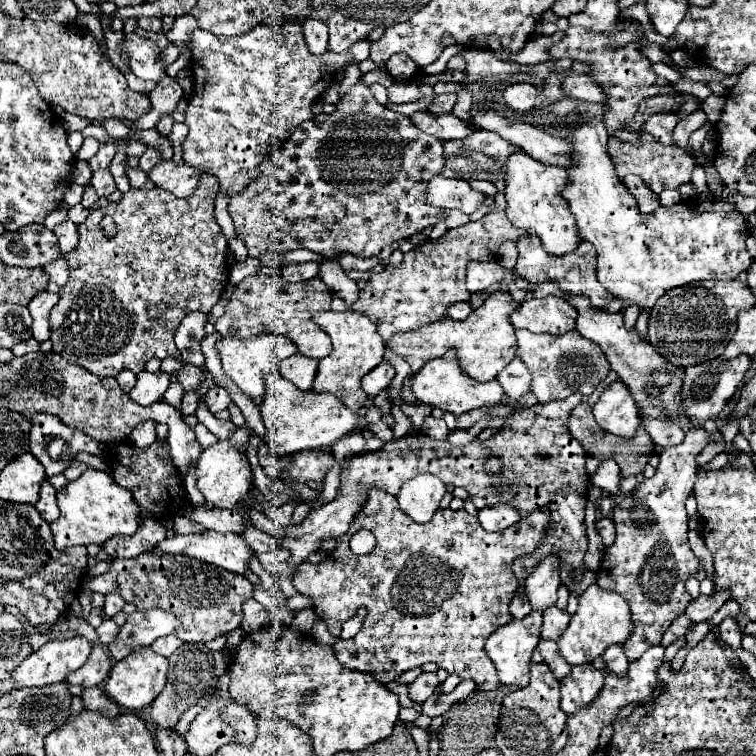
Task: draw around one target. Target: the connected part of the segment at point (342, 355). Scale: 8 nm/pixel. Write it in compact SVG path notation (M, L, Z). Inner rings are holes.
M318 311L312 321L322 327L330 339L332 339L332 353L324 359L320 359L318 365L318 373L314 379L314 387L312 391L316 393L332 393L336 395L346 407L350 407L352 411L358 411L360 407L366 405L368 395L362 391L360 387L360 379L374 369L378 363L384 361L384 339L378 335L376 325L358 311L344 311L344 313L336 313L336 311Z

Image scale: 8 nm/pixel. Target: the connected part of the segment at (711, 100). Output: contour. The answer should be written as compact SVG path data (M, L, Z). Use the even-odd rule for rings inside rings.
M710 95L710 97L702 103L702 111L706 113L706 117L708 117L710 123L716 123L716 121L720 119L722 107L724 107L724 97L718 97L718 95Z

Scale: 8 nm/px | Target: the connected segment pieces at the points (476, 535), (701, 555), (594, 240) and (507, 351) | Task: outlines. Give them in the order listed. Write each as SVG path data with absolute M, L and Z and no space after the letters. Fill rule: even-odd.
M368 487L368 497L362 509L354 515L348 533L336 539L336 549L328 553L328 557L318 565L302 563L292 583L298 593L310 597L312 609L320 619L326 621L328 631L336 637L334 653L344 667L372 673L377 681L388 685L404 671L434 661L448 673L460 675L460 679L474 679L478 689L492 691L500 683L496 679L494 663L484 651L484 643L498 627L512 619L508 605L518 589L518 579L512 573L512 561L534 551L546 523L546 513L532 513L528 519L522 519L504 531L488 533L466 509L438 509L428 523L420 525L402 513L394 495L378 487ZM360 529L368 529L376 537L376 547L368 555L354 555L348 549L350 535ZM362 607L366 609L362 629L356 637L348 641L342 639L340 631L344 621L354 617Z
M692 529L692 531L688 533L688 543L690 543L692 551L698 555L698 559L704 561L706 575L710 577L710 575L712 575L712 557L710 557L710 551L706 551L706 545L704 545L704 541L702 541L698 529Z
M600 119L582 121L578 125L568 125L564 139L572 145L568 183L562 191L562 197L568 201L570 211L576 215L576 225L580 237L590 241L598 251L598 281L614 293L614 297L624 299L624 307L638 305L640 309L652 309L658 297L668 289L688 285L702 279L736 279L742 271L748 271L752 257L746 251L748 225L742 213L734 205L726 203L724 197L732 193L722 189L706 197L692 197L688 201L676 203L672 207L660 207L654 213L643 214L636 207L636 199L630 195L626 185L614 173L614 163L606 153L608 133Z
M496 291L484 301L482 307L474 309L464 321L456 321L448 317L414 331L398 333L390 341L386 341L386 347L398 353L412 367L414 373L422 369L426 361L434 357L442 357L450 347L454 347L458 351L458 363L466 375L470 375L476 381L492 381L516 357L514 327L508 321L510 313L516 307L518 303L514 303L508 293Z

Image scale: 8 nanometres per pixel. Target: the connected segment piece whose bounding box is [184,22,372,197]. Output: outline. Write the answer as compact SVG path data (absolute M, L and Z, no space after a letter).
M287 22L282 26L259 24L244 35L218 37L204 29L194 29L190 35L192 47L192 97L186 109L188 137L184 139L184 161L202 173L218 177L220 189L226 197L242 193L246 185L260 173L260 163L266 161L270 149L278 149L288 135L304 121L314 117L312 107L320 101L322 93L332 85L334 73L346 71L350 63L360 63L370 55L370 41L358 41L344 53L312 55L304 41L302 25Z

